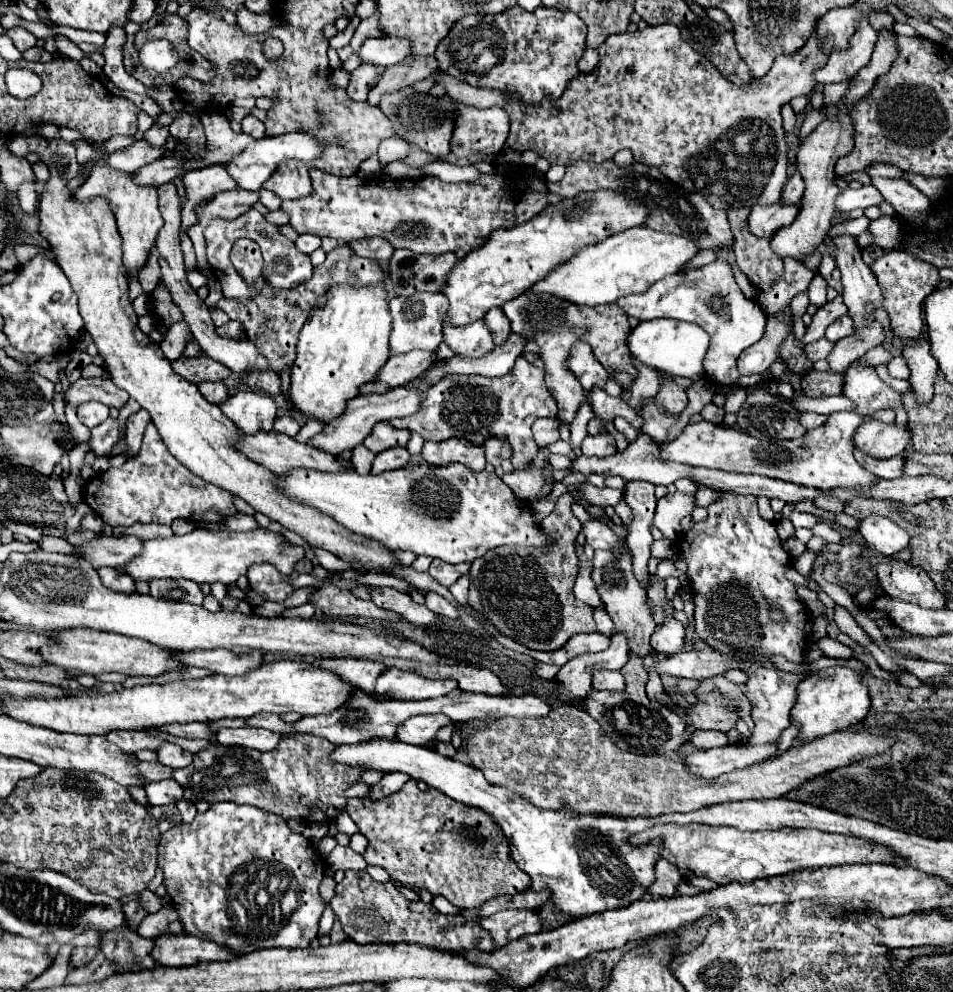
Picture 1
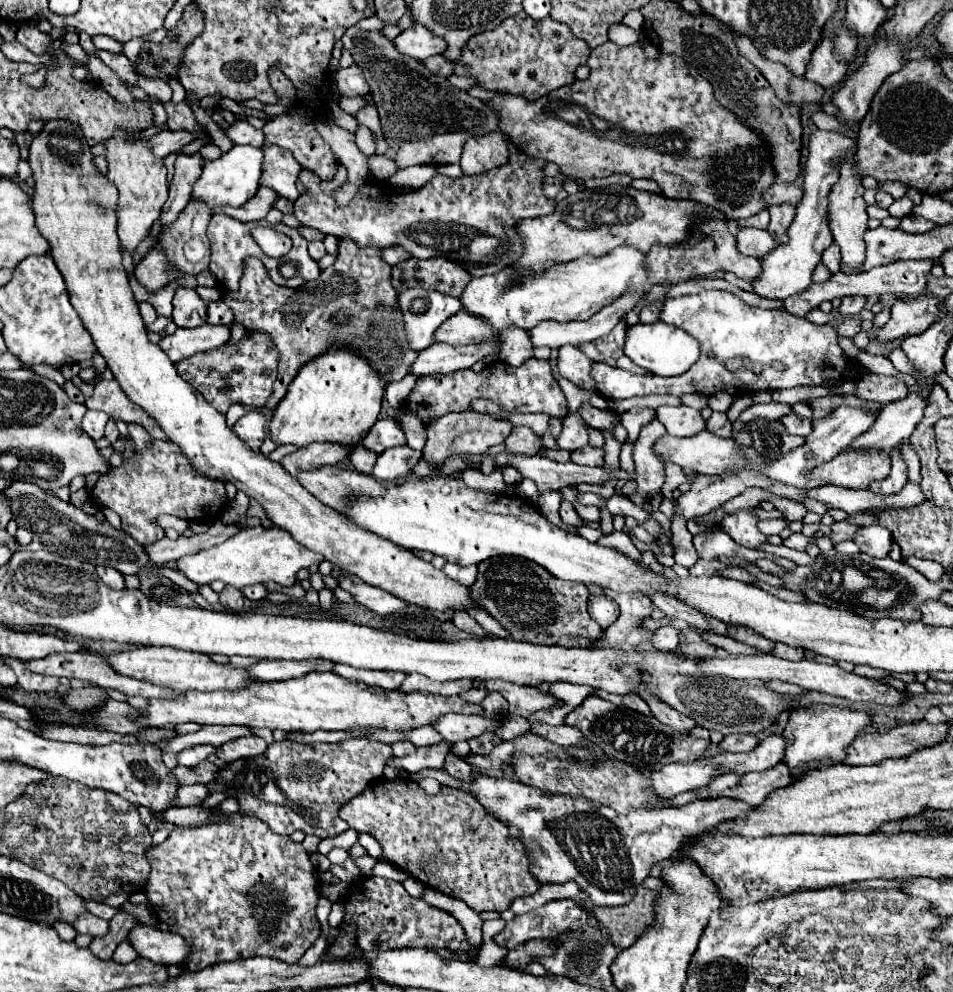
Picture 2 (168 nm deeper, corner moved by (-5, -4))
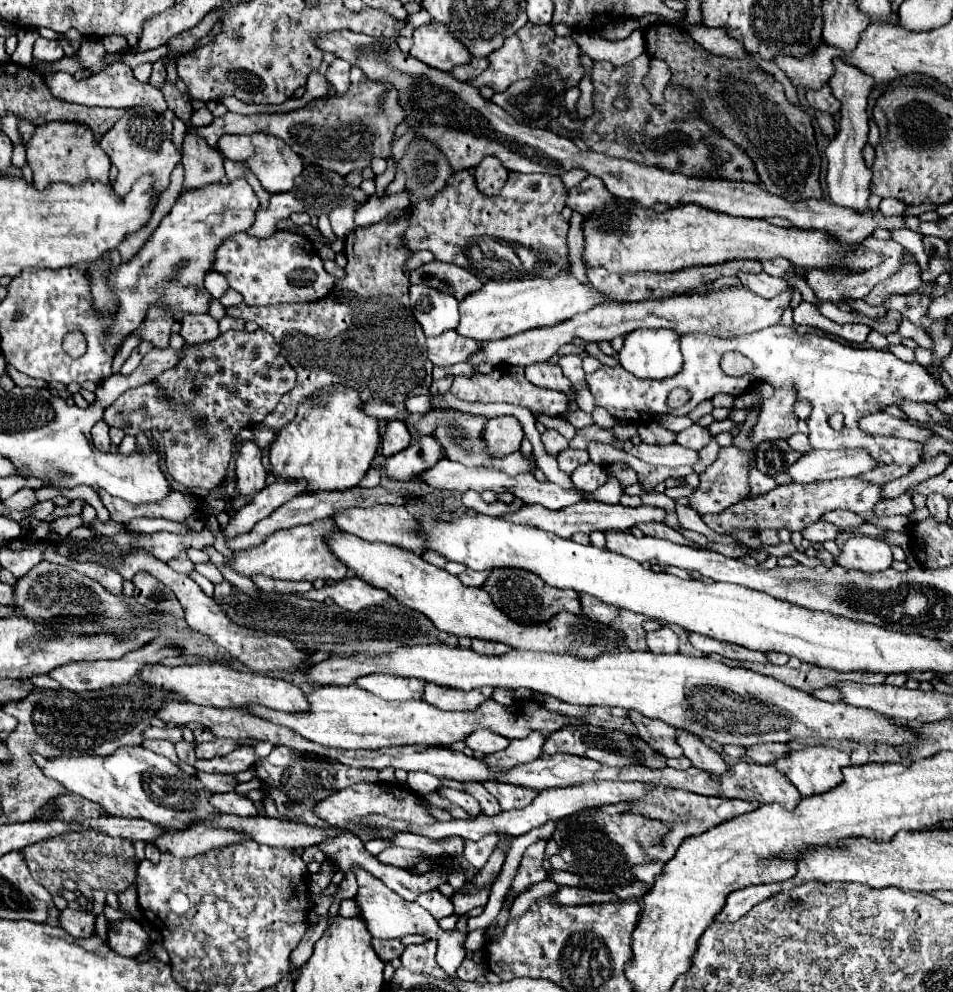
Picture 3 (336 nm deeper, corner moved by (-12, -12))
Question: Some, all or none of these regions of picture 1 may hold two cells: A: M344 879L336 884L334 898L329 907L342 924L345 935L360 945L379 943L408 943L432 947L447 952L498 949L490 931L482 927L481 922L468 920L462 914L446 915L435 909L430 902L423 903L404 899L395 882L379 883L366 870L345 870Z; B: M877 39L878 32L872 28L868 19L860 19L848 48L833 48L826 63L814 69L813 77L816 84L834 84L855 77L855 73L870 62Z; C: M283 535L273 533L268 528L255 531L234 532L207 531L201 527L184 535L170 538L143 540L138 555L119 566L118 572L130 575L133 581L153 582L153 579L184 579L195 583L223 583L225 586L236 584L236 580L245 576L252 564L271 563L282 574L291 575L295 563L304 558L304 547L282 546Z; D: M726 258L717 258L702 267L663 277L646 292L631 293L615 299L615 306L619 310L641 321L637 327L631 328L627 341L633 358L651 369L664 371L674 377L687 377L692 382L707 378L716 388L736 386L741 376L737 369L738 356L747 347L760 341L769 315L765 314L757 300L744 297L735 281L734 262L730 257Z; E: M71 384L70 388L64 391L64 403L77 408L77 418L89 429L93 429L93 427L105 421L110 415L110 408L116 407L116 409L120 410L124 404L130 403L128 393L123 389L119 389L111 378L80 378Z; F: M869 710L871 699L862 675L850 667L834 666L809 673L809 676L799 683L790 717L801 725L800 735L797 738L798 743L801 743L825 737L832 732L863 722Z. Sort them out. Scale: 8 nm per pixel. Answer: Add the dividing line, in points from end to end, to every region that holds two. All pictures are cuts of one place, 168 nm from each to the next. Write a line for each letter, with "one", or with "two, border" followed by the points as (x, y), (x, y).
A: one
B: one
C: one
D: two, border (641, 322), (671, 317), (700, 326), (709, 336), (702, 362), (705, 377)
E: two, border (77, 408), (82, 402), (89, 400), (97, 400), (109, 408)
F: one

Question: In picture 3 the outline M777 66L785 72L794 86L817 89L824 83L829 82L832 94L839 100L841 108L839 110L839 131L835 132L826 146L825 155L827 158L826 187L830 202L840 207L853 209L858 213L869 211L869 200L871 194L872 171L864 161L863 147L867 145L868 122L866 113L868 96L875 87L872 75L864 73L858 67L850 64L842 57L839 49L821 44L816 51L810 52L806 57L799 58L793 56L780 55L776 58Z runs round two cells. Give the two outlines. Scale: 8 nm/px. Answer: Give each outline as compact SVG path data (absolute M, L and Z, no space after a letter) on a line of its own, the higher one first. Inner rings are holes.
M823 43L806 57L780 55L775 63L790 78L794 86L817 89L829 82L835 73L833 60L839 57L842 57L839 49Z
M844 57L833 60L835 73L829 79L830 88L835 99L839 100L841 108L839 110L839 131L835 132L826 146L825 155L827 158L826 187L830 202L840 207L853 209L858 213L869 211L869 200L871 194L872 171L864 161L863 147L867 145L868 122L866 113L868 96L875 87L872 75L864 73L858 67L850 64Z

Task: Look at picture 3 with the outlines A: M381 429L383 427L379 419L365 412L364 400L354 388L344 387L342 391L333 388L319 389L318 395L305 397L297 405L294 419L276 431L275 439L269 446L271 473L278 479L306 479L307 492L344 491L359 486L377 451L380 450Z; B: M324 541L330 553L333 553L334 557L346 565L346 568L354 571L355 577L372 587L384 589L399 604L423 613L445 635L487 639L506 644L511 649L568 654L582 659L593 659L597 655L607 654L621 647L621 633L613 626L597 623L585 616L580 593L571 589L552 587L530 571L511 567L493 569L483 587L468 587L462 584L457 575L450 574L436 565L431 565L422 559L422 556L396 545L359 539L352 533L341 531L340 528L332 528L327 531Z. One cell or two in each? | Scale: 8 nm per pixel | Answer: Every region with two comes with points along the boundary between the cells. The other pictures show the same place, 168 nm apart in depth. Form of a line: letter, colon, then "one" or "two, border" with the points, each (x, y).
A: one
B: two, border (482, 588), (505, 614), (521, 624), (528, 625), (546, 622), (563, 610), (584, 616)

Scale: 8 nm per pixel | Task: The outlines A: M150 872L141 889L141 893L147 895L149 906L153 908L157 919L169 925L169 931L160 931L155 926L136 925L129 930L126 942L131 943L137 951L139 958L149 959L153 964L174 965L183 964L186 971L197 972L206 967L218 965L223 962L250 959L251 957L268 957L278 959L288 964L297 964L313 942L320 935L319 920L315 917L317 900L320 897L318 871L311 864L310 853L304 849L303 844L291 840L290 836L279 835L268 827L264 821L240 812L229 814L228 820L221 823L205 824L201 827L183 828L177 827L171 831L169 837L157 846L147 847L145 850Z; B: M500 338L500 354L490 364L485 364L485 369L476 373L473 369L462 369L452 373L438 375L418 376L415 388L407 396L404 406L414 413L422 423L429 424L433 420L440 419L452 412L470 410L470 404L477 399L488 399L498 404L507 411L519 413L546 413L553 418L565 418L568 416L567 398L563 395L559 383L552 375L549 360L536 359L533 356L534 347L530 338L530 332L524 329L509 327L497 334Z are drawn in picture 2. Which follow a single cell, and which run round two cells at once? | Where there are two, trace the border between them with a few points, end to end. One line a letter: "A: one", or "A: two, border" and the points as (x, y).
A: two, border (169, 931), (176, 933), (187, 946), (188, 951), (183, 964)
B: two, border (497, 357), (512, 366), (521, 365), (529, 358), (533, 358)

